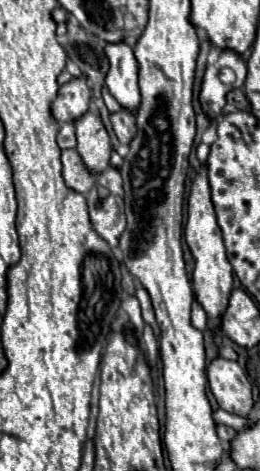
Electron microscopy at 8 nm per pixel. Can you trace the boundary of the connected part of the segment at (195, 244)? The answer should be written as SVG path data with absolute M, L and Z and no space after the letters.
M200 166L196 172L196 178L192 182L192 190L190 190L190 198L188 198L188 222L184 228L184 236L186 242L192 250L192 256L196 260L196 268L194 268L194 278L192 278L192 286L194 286L194 294L198 298L198 302L202 304L202 308L206 310L210 322L214 328L220 326L220 316L228 306L228 296L232 292L232 266L226 258L224 252L224 244L222 244L222 230L216 222L216 214L214 214L214 206L210 200L210 184L208 184L208 166Z

